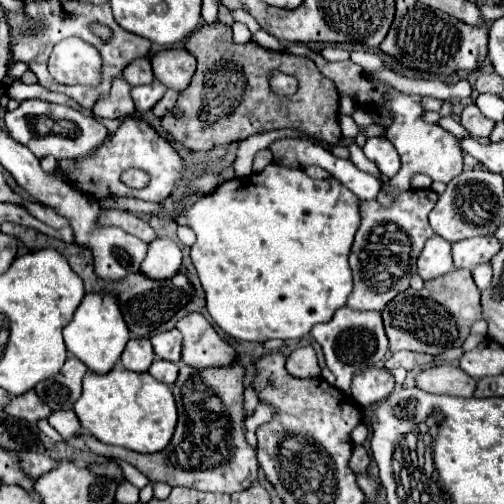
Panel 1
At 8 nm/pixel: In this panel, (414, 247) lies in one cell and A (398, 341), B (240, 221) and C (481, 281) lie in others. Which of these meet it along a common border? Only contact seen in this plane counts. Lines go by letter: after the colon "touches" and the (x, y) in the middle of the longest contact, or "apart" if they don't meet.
A: touches (394, 297)
B: touches (349, 252)
C: apart

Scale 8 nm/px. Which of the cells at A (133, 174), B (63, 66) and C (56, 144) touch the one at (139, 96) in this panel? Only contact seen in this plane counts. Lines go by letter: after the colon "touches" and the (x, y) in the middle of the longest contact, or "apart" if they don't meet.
A: apart
B: apart
C: apart

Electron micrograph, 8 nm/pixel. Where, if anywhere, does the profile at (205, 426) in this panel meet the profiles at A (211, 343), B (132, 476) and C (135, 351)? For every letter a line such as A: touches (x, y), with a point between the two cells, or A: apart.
A: touches (206, 368)
B: touches (135, 467)
C: apart

